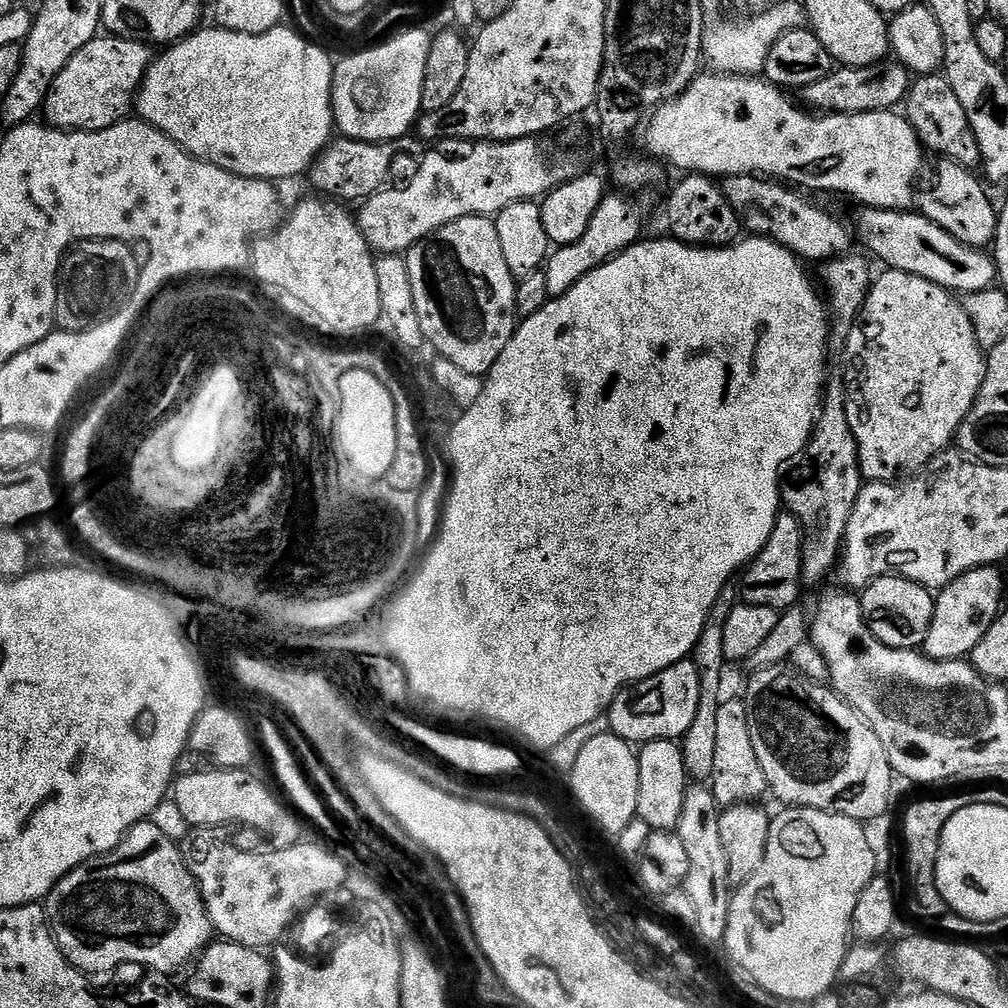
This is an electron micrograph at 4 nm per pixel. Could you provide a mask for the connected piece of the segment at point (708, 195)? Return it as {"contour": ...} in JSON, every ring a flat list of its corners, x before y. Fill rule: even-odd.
{"contour":[[688,174,668,196,668,228,671,239,702,248,722,248,741,235,740,219,724,197,721,185,707,176]]}

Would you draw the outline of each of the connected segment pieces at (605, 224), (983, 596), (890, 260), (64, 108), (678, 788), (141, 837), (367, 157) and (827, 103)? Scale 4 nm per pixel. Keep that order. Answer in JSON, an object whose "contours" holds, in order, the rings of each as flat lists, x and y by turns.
{"contours":[[[605,195,598,210,594,210,594,218,590,218,590,226,586,226,586,234,582,234,578,242,559,245,549,255,542,269,549,297,566,294,583,276,590,274,590,270,602,266,607,260,611,260,613,256,617,256,619,252,641,239,644,216,634,205,627,204,623,195,620,196]],[[996,566,971,568,954,582,939,589,935,597,934,618,926,634,922,651,929,660,962,660,971,657,974,646,982,642,986,630,1002,611,1004,576]],[[867,207,859,211,856,228,854,224,855,235,859,243,861,240,884,263,885,269,926,278,953,294,982,292,997,283,996,262,987,251,958,242,958,238,946,234,942,226,930,222,919,211]],[[98,34,66,62,62,74,54,78,44,100,43,119,51,127,69,132,97,132,119,124,133,111,136,93,153,59,153,49,141,40]],[[659,740,643,745,638,752,638,810,636,815,654,832,679,829,682,806,690,787,684,749,675,740]],[[151,822,135,824,113,852,95,856,66,874,46,898,46,911,62,954,85,974,112,972,123,964,137,964,156,972,176,972,179,968,187,969,214,940,200,886,184,865,181,845,166,838]],[[347,138,333,139,311,164,312,184,320,191,317,193,321,197,331,198,337,202,349,202,348,200,363,202,389,183,389,181,387,182,388,171,391,170,392,163,399,158,403,148,412,156,421,155,419,148,421,145,415,139,413,140,412,138,385,140,383,144,375,144]],[[881,62,861,68,833,67,826,78,802,89,802,96,809,109,817,113,838,115,866,114,868,111,886,111,905,103,910,87,910,73,899,62]]]}

